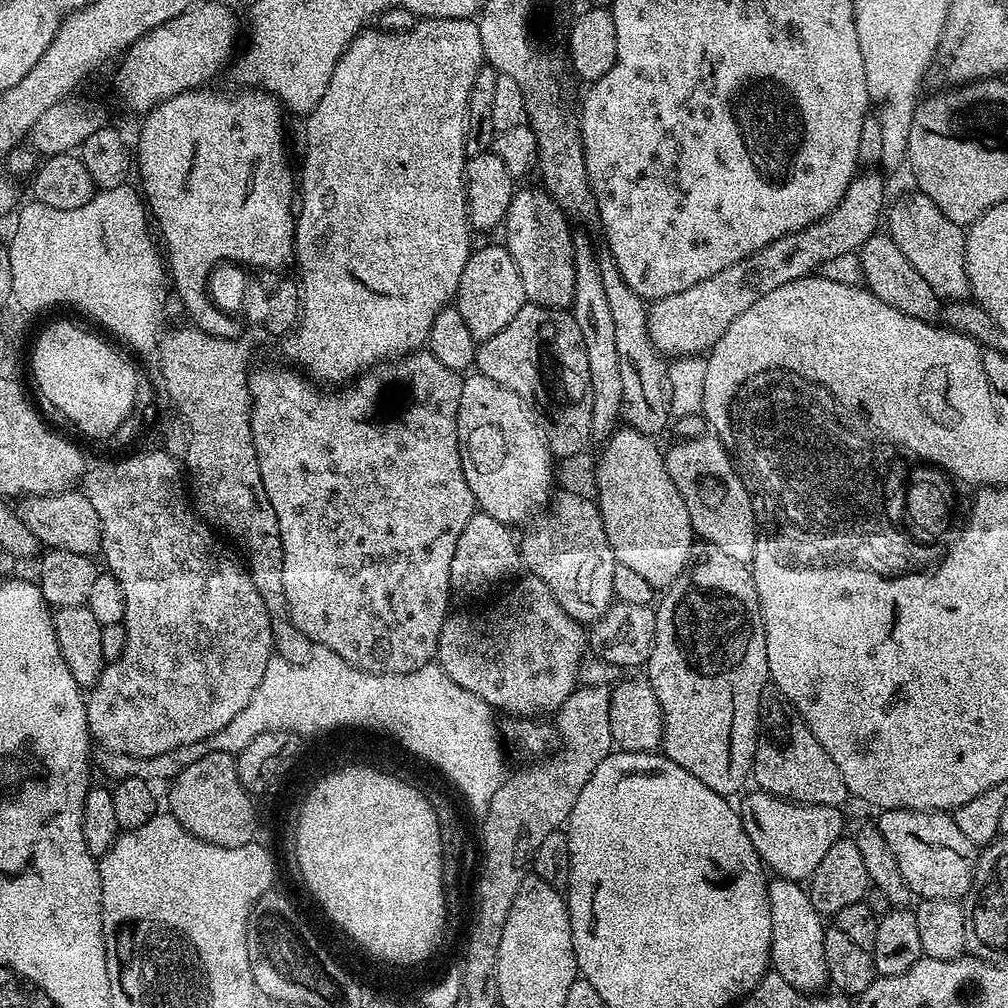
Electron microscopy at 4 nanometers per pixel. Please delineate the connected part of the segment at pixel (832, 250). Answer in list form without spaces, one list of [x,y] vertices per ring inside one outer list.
[[[876,170],[861,171],[853,176],[844,197],[820,220],[814,221],[813,224],[802,230],[790,233],[789,236],[783,236],[762,246],[762,250],[750,254],[742,262],[734,262],[734,266],[714,274],[714,278],[706,278],[702,282],[698,282],[698,286],[690,286],[690,290],[682,290],[678,294],[670,294],[664,300],[649,303],[648,333],[650,342],[665,358],[699,357],[701,354],[707,353],[716,345],[718,338],[722,338],[722,334],[726,334],[726,330],[730,330],[734,318],[746,314],[746,310],[750,310],[750,306],[754,306],[754,302],[758,302],[758,298],[762,298],[762,294],[770,294],[770,290],[778,290],[778,286],[786,286],[786,282],[794,282],[802,279],[803,276],[813,275],[823,264],[830,262],[830,258],[859,250],[869,238],[876,235],[881,227],[882,213],[885,208],[883,178],[876,173]]]

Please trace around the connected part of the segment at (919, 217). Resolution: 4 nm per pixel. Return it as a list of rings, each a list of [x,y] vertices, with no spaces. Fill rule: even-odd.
[[[912,190],[909,196],[902,197],[891,208],[892,205],[886,212],[886,231],[894,238],[894,242],[898,242],[898,250],[902,250],[906,258],[910,258],[910,266],[914,266],[914,270],[918,270],[918,274],[922,274],[922,278],[930,282],[930,286],[936,291],[941,301],[967,301],[970,289],[964,253],[965,229],[961,225],[950,222],[950,218],[946,218],[946,214],[942,214],[942,210],[938,210],[938,206],[934,206],[934,202],[930,202],[930,198],[919,190]]]

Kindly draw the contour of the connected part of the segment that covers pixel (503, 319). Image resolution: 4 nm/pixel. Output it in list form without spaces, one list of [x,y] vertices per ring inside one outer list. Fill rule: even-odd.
[[[503,243],[488,244],[485,248],[477,247],[470,253],[458,282],[454,306],[458,314],[462,314],[466,327],[477,342],[494,338],[498,330],[506,330],[514,314],[522,310],[527,300],[528,295],[522,286],[522,274],[518,274],[518,266],[514,266],[514,258]]]

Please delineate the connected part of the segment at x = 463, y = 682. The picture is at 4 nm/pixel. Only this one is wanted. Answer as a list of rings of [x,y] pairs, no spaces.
[[[524,574],[512,586],[504,600],[485,612],[449,614],[440,631],[435,659],[454,683],[485,700],[493,710],[501,708],[516,718],[540,718],[543,712],[559,710],[578,687],[586,632],[581,621],[562,610],[542,578]]]

